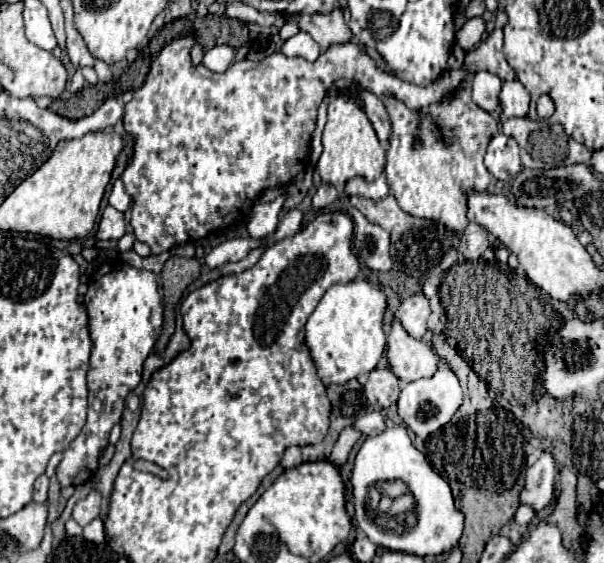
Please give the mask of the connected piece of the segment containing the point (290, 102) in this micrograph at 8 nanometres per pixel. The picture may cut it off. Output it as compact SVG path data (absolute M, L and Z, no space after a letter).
M180 37L172 43L168 43L150 63L150 71L148 71L148 77L144 81L144 85L134 93L132 101L126 103L124 107L124 129L126 133L130 133L134 137L134 149L132 149L132 155L128 159L128 165L124 169L124 187L128 189L128 195L134 199L134 207L132 207L132 229L134 229L134 235L138 241L146 243L150 247L152 253L164 253L168 249L172 249L174 245L180 245L180 243L186 243L186 241L194 241L194 239L202 239L206 233L210 231L216 231L216 229L222 229L234 221L238 221L238 217L242 215L248 215L252 205L256 203L258 195L270 187L284 187L288 185L298 173L302 173L306 167L308 167L308 161L310 161L310 137L312 137L312 131L316 127L316 109L322 101L322 97L326 95L328 87L336 81L336 79L347 79L351 83L360 83L364 85L366 89L370 89L374 95L378 95L380 99L384 97L394 97L394 99L400 99L404 101L410 109L422 109L431 104L438 102L442 96L447 94L450 90L456 89L466 77L468 77L468 71L466 69L456 69L446 71L441 75L432 85L428 87L421 87L411 83L404 83L384 71L380 71L376 67L376 63L362 51L362 47L358 43L348 43L348 45L332 45L332 49L320 53L320 57L316 61L306 61L302 57L286 57L284 53L272 53L268 57L264 57L260 63L254 63L254 61L236 61L232 63L224 73L212 73L208 71L204 65L198 65L194 67L192 61L190 61L190 47L194 45L194 37Z

